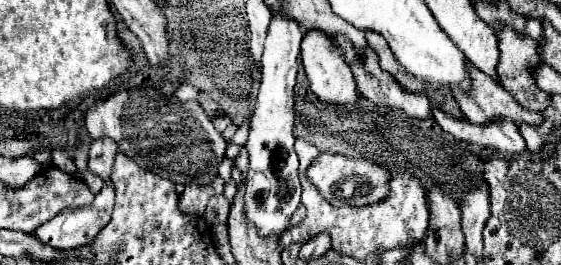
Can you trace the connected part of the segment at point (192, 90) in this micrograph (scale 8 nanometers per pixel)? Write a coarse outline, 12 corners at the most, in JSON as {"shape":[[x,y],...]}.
{"shape":[[190,83],[174,93],[180,101],[198,101],[198,89]]}

